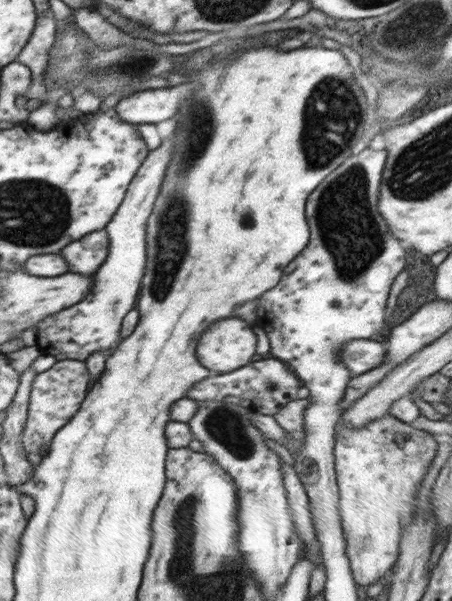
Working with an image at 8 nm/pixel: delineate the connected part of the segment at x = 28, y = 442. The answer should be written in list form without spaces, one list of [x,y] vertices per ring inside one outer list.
[[[60,360],[46,370],[35,376],[32,390],[29,396],[29,407],[27,410],[27,422],[23,429],[22,444],[26,453],[48,452],[52,438],[56,432],[66,425],[78,412],[82,401],[86,398],[88,384],[90,384],[90,373],[85,361]]]

